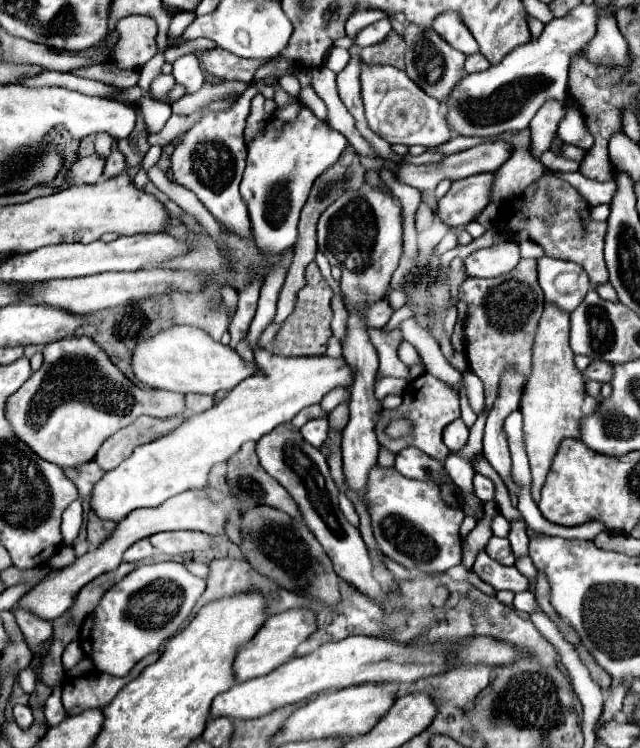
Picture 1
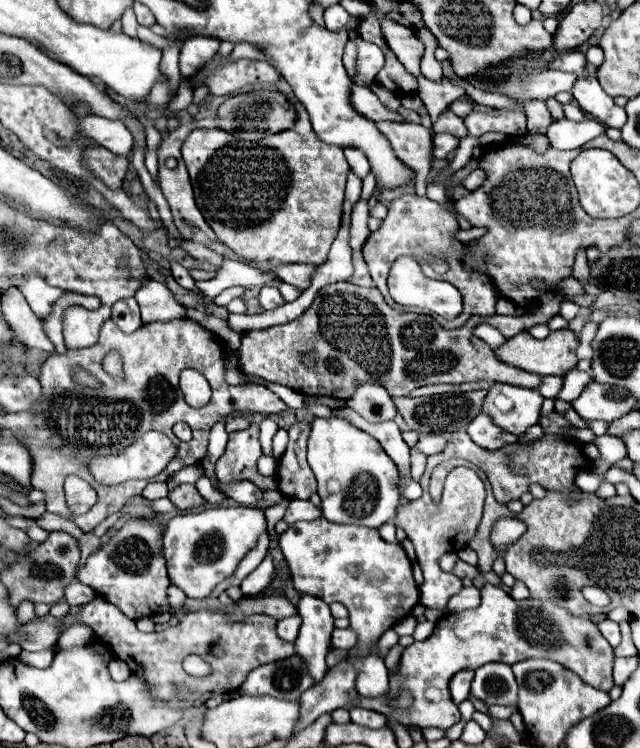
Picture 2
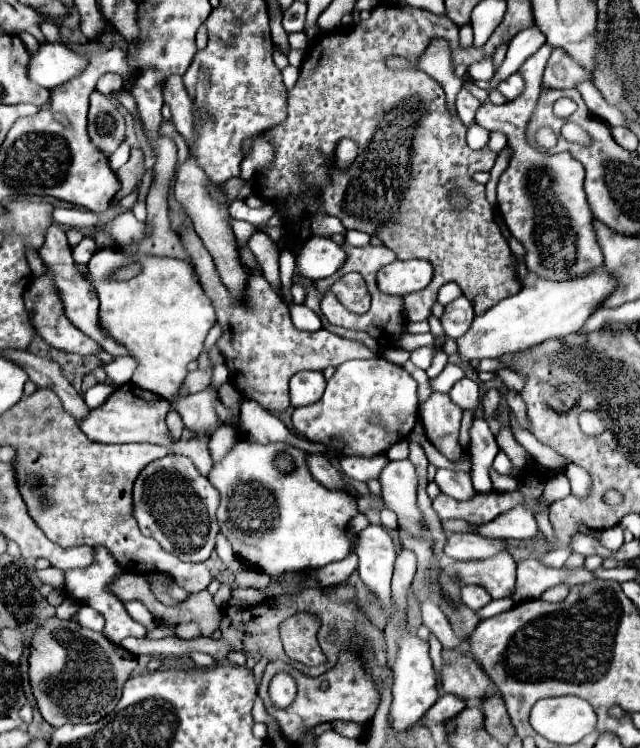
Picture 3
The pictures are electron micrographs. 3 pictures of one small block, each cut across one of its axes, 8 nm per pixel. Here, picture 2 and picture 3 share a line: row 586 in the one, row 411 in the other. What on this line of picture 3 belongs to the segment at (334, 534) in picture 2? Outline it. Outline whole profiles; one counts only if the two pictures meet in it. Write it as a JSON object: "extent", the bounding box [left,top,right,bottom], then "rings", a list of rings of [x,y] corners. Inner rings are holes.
{"extent":[292,358,418,456],"rings":[[[372,358],[372,360],[350,360],[336,368],[334,376],[328,380],[324,396],[306,408],[296,408],[292,414],[292,424],[298,434],[302,434],[306,440],[322,442],[336,454],[344,456],[376,456],[386,452],[394,442],[404,440],[416,420],[418,420],[418,382],[402,368],[396,366],[384,358]]]}

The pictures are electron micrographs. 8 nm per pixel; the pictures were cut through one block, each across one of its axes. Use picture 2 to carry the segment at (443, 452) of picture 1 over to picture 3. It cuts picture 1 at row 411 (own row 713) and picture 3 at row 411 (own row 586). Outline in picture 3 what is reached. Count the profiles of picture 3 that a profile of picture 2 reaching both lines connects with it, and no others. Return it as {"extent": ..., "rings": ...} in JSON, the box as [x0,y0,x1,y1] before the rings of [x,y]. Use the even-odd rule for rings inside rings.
{"extent":[482,388,502,416],"rings":[[[492,388],[492,390],[488,390],[488,392],[484,394],[484,398],[482,398],[484,416],[496,416],[498,406],[500,406],[500,398],[502,398],[502,394],[500,394],[500,390],[496,390],[496,388]]]}

